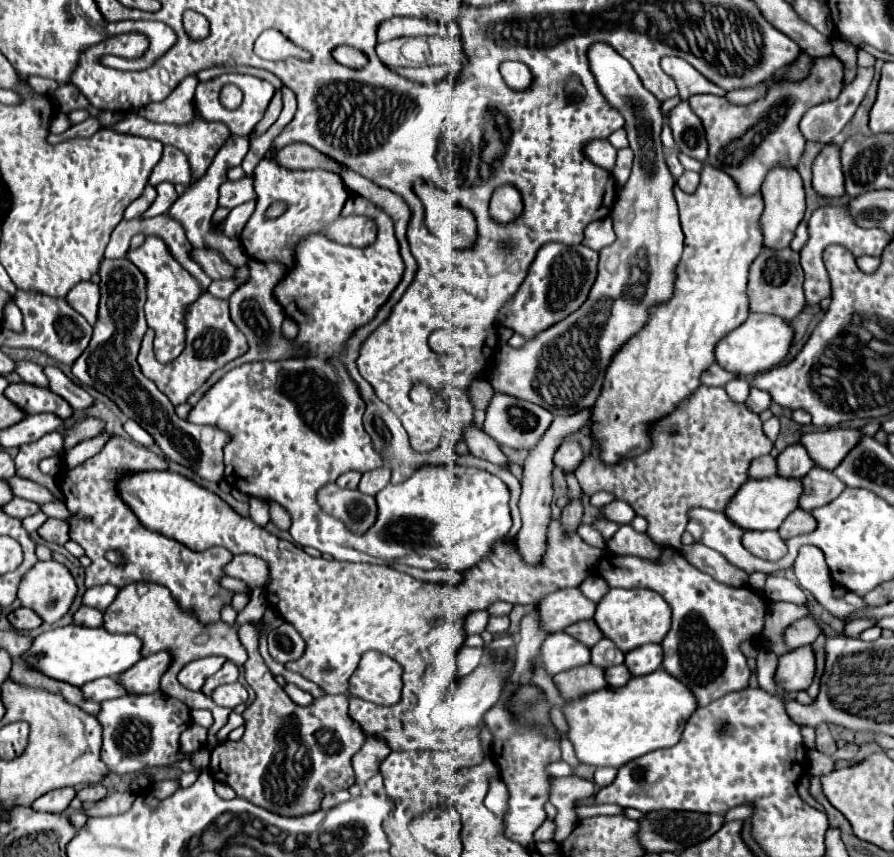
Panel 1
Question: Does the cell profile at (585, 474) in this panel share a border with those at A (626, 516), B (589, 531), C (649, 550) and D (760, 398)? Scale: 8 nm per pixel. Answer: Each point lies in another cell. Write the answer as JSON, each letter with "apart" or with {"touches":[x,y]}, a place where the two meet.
{"A":{"touches":[627,503]},"B":"apart","C":{"touches":[653,540]},"D":{"touches":[751,409]}}

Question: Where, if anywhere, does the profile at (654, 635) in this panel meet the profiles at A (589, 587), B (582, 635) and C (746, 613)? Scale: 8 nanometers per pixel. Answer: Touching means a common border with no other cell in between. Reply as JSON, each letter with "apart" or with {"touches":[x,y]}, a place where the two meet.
{"A":{"touches":[603,596]},"B":{"touches":[598,627]},"C":{"touches":[655,593]}}

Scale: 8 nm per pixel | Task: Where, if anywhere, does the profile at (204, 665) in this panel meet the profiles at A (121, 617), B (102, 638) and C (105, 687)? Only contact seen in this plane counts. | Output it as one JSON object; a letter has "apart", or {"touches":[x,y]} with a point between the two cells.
{"A":{"touches":[203,657]},"B":"apart","C":"apart"}

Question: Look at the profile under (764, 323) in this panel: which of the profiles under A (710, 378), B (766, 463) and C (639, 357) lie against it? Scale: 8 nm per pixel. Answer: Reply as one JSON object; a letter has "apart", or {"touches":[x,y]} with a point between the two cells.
{"A":{"touches":[726,369]},"B":"apart","C":{"touches":[725,334]}}

